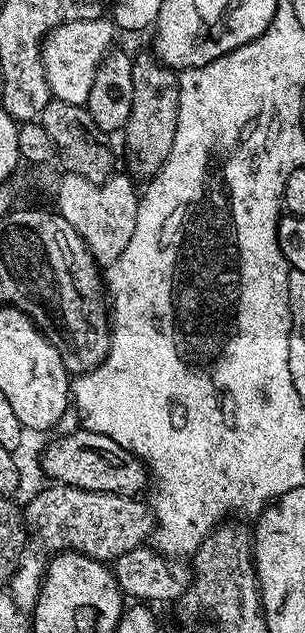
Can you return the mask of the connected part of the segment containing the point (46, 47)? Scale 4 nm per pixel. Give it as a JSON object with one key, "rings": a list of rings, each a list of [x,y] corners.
{"rings":[[[107,17],[94,20],[67,22],[49,30],[40,47],[42,64],[46,72],[46,80],[50,84],[53,99],[66,104],[84,106],[90,96],[90,88],[94,84],[94,76],[102,64],[102,60],[113,49],[112,42],[118,35],[115,25]]]}

